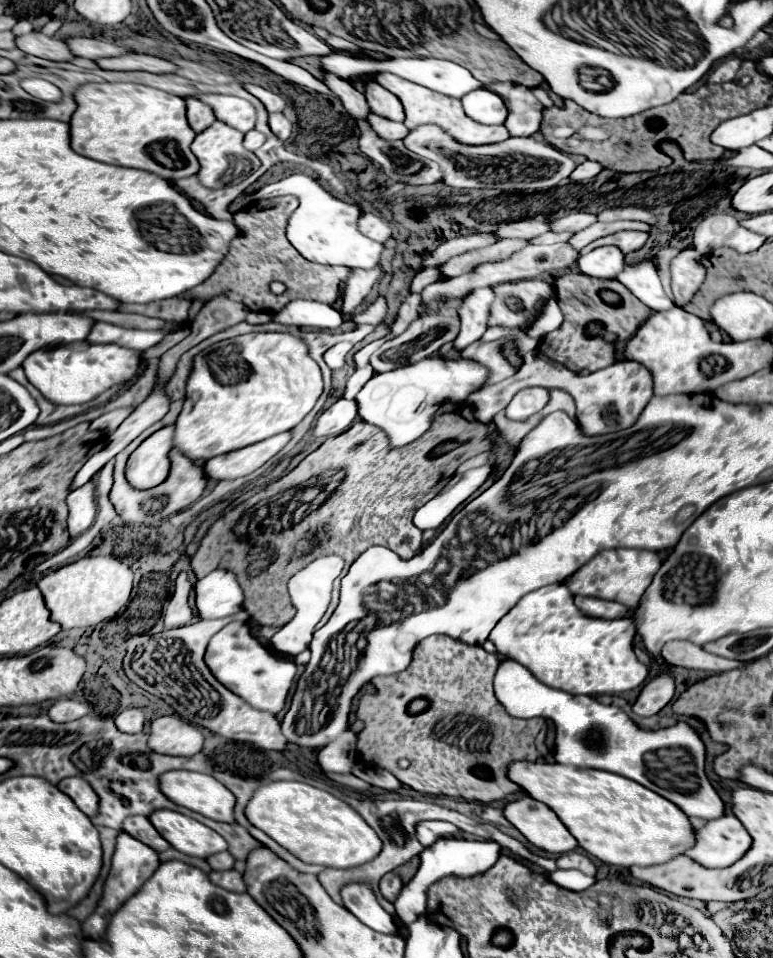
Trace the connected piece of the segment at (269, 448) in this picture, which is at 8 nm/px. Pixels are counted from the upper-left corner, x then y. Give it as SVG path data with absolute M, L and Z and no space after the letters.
M287 431L287 433L273 435L265 441L259 441L255 445L243 447L239 451L213 457L209 459L209 463L205 463L205 475L215 481L251 475L253 471L263 467L273 455L277 455L289 443L289 439L291 439L291 433Z

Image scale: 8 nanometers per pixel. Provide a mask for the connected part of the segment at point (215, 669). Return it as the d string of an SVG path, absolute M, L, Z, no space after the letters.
M231 621L225 625L219 633L213 635L209 641L205 663L211 669L211 673L233 693L237 693L241 699L245 699L251 707L269 711L277 715L287 701L287 693L291 687L291 681L295 677L295 663L291 659L281 659L267 647L263 647L249 631L247 623Z

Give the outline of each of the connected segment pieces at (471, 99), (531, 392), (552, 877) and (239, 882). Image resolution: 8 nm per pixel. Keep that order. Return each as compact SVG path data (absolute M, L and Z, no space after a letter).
M481 87L481 89L475 89L475 91L467 93L461 101L463 101L465 113L473 121L483 123L483 125L501 125L501 123L505 123L507 107L505 107L503 99L497 93Z
M543 387L521 389L507 405L505 415L507 415L507 419L513 419L513 421L525 421L527 417L531 417L533 413L543 409L547 401L549 401L549 391Z
M555 869L555 871L547 873L547 877L555 885L569 889L569 891L585 891L587 887L591 887L595 883L595 877L587 877L581 871L573 871L573 869Z
M235 869L233 871L211 871L209 873L209 879L215 883L215 885L219 885L219 887L223 887L223 889L227 889L227 891L235 891L235 893L243 893L245 891L245 883L243 883L243 877L241 877L241 873L237 873Z

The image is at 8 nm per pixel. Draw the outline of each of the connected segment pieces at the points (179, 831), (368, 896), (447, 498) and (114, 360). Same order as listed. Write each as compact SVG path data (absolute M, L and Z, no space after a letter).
M153 811L149 821L159 831L159 835L171 843L171 847L185 855L205 859L227 849L227 843L215 831L177 811Z
M351 883L341 889L341 897L343 897L343 905L361 923L371 927L373 931L377 931L377 933L395 933L397 931L393 917L381 909L381 905L377 903L369 885Z
M483 465L463 475L453 475L451 481L415 513L413 523L421 531L439 529L443 521L487 481L489 473L491 473L491 465Z
M77 341L71 345L41 349L25 359L23 369L33 387L45 395L45 399L53 399L53 403L61 405L81 405L113 385L121 385L131 381L141 365L141 351L125 349L119 345L93 345L89 341Z

